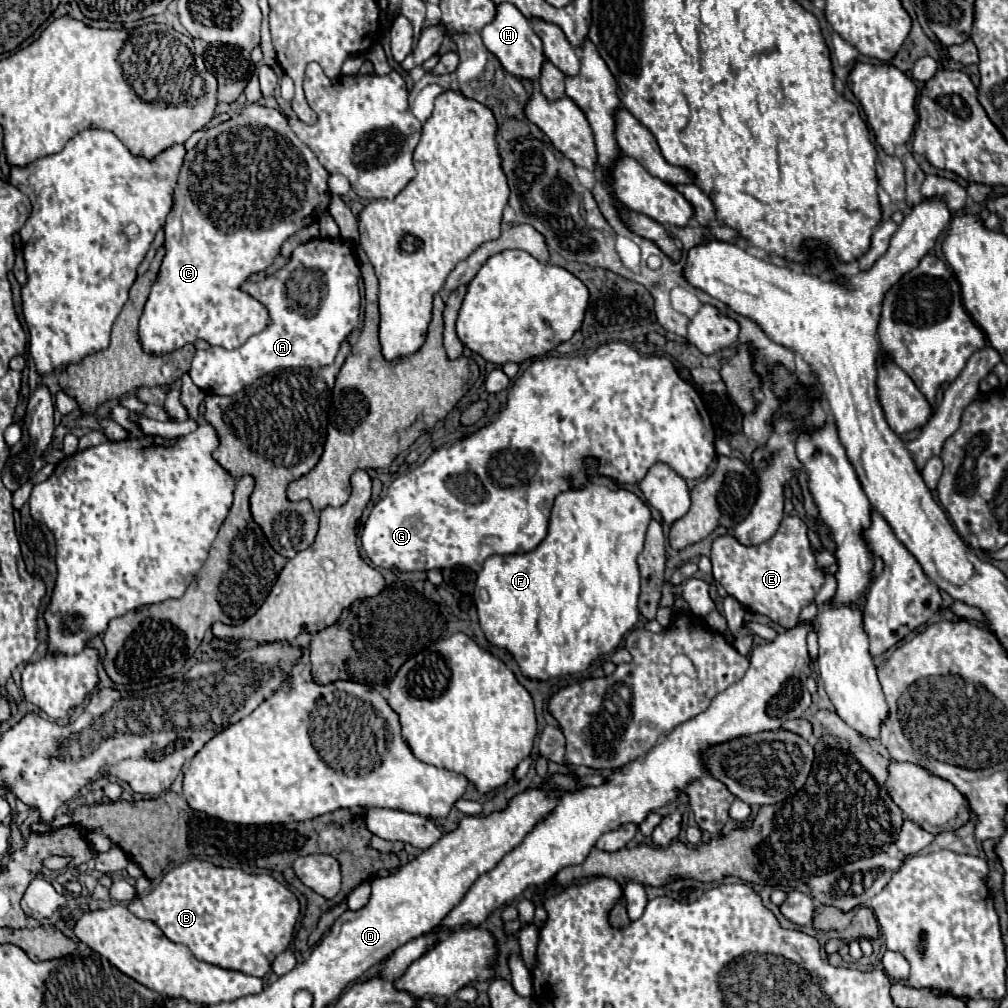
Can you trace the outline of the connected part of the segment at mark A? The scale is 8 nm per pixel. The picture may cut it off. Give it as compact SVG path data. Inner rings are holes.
M314 238L306 244L296 246L284 268L266 276L260 282L246 280L242 284L242 290L246 294L250 294L254 300L262 302L268 308L270 324L262 332L250 336L246 344L236 350L224 350L216 346L208 350L196 350L192 368L188 372L192 382L206 394L232 396L242 388L250 386L258 376L264 376L266 372L272 372L276 368L320 368L332 364L340 344L350 336L354 326L360 324L360 278L360 264L354 254L352 240ZM310 274L316 274L316 278L320 278L322 282L322 296L314 314L306 312L302 282L300 290L298 282L292 284L292 278L300 280Z

